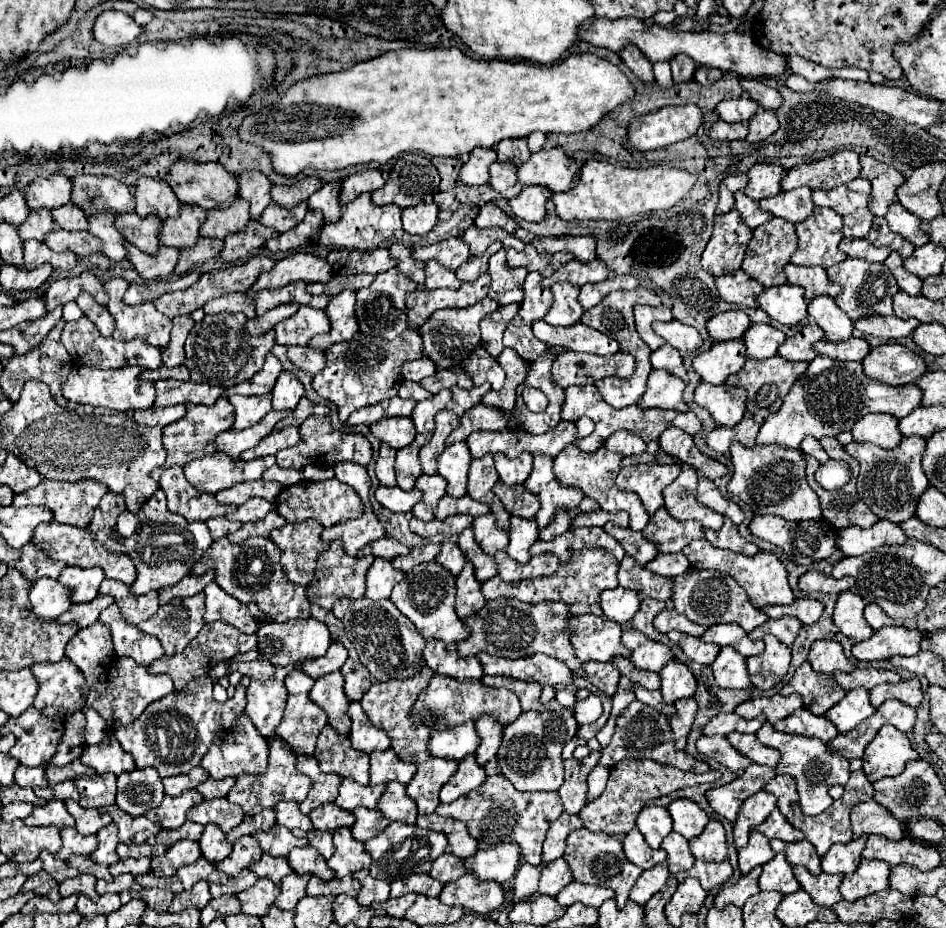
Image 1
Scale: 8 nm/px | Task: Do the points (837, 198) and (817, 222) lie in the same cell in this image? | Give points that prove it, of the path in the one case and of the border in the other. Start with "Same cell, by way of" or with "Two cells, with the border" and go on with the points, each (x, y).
Two cells, with the border (814, 206), (831, 208), (831, 210), (834, 210), (835, 212), (837, 212), (837, 214), (839, 214), (839, 216), (841, 216), (842, 233), (844, 237)

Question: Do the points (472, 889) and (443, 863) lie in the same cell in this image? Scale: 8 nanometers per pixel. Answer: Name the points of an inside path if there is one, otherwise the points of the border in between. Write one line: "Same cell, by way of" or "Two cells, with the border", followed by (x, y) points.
Two cells, with the border (444, 885), (450, 884), (451, 882), (455, 882), (455, 880), (459, 880), (461, 876), (464, 876), (467, 873)

